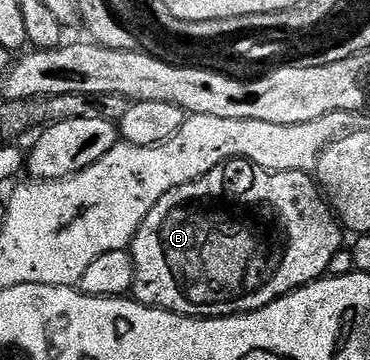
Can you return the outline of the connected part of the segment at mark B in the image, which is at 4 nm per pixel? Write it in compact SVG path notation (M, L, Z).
M231 158L222 166L216 166L214 170L207 172L207 176L191 184L171 188L171 192L167 192L167 196L163 196L163 200L159 200L159 204L155 204L151 212L147 212L147 218L133 238L131 247L135 268L131 297L134 302L142 302L144 306L153 306L156 310L166 310L172 314L186 314L188 318L229 318L233 314L250 314L252 310L263 308L293 290L326 277L329 274L331 256L343 249L341 234L343 235L343 227L313 174L265 170L245 158Z

